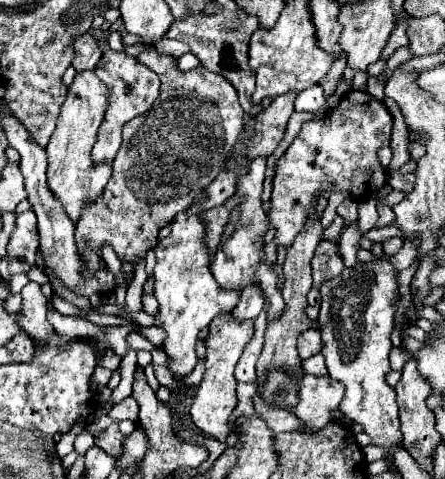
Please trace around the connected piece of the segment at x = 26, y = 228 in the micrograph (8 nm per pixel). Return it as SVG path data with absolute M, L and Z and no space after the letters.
M25 211L17 215L17 229L11 235L11 241L7 245L11 265L11 273L21 273L27 271L35 265L37 259L37 249L39 249L39 231L37 231L37 219L33 211Z

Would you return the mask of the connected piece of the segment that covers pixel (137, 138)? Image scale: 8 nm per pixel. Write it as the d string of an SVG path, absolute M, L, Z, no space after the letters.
M151 47L137 59L159 75L161 95L145 115L135 117L123 127L123 143L117 157L111 163L113 167L111 179L103 189L103 193L97 199L93 199L93 203L91 201L85 203L81 219L75 225L75 241L79 255L85 243L93 247L93 251L101 251L105 243L113 245L119 259L127 259L127 263L121 265L127 283L131 281L133 275L133 257L137 255L145 257L145 251L157 245L159 227L171 223L179 211L185 211L195 199L199 199L205 187L213 179L217 179L223 163L227 161L229 153L233 151L235 143L243 133L243 115L245 115L245 111L239 105L235 87L225 77L207 71L201 65L191 71L181 71L177 67L175 57L169 55L161 57Z

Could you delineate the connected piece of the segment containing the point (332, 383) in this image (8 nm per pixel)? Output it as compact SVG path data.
M305 375L301 379L299 405L291 411L303 421L305 431L317 431L333 421L343 395L345 387L329 375Z

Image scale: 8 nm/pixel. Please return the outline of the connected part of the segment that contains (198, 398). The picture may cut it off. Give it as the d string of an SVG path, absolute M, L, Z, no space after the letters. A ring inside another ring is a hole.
M221 313L217 315L217 319L213 319L213 323L209 325L209 337L205 341L207 345L207 361L205 361L205 375L203 381L197 387L197 393L193 397L193 407L191 407L191 417L197 429L201 429L201 433L215 437L219 441L225 441L231 433L233 433L233 425L229 423L229 417L233 413L233 409L237 407L237 379L233 375L237 361L243 355L243 349L247 347L247 343L251 341L255 331L253 321L235 321L231 317L231 313Z

